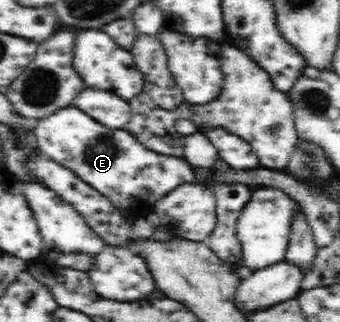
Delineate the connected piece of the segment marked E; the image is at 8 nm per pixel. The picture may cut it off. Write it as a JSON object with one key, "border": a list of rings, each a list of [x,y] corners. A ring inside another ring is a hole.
{"border":[[[65,107],[47,119],[39,119],[35,135],[35,149],[44,157],[73,170],[135,220],[153,212],[154,205],[178,185],[195,182],[195,173],[183,158],[155,153],[127,130],[111,129],[77,107]]]}

